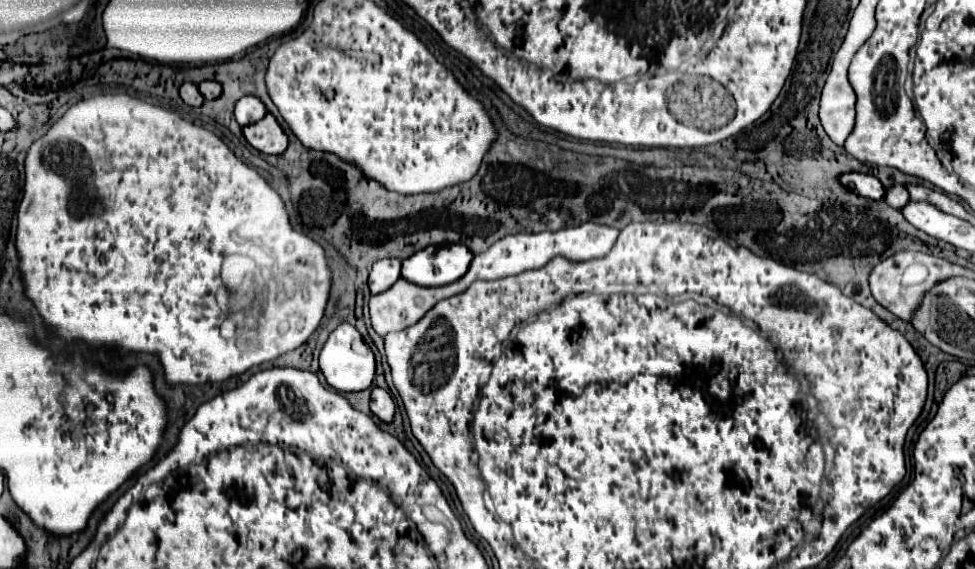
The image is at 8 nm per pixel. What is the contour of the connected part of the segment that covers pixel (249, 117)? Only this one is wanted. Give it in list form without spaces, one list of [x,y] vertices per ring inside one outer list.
[[[253,95],[241,97],[241,99],[237,101],[237,105],[235,105],[235,119],[237,119],[237,123],[239,123],[241,127],[251,125],[251,123],[263,119],[265,113],[267,113],[265,105],[263,105],[257,97],[253,97]]]

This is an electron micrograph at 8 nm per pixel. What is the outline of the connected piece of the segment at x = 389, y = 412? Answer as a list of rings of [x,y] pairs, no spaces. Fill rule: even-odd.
[[[375,387],[371,391],[371,403],[369,403],[369,409],[371,413],[383,421],[383,423],[391,423],[393,421],[393,415],[395,415],[395,403],[391,399],[391,395],[381,389],[381,387]]]

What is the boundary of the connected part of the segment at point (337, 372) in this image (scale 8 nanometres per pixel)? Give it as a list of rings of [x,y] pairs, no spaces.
[[[341,323],[327,339],[327,343],[321,349],[319,355],[319,365],[321,371],[327,379],[327,383],[341,391],[341,393],[349,393],[349,391],[363,391],[371,385],[371,381],[375,379],[375,357],[373,351],[365,345],[365,341],[361,339],[359,331],[349,325],[349,323]]]

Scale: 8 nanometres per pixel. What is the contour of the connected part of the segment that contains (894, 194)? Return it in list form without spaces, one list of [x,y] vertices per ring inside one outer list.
[[[903,185],[891,187],[891,189],[887,189],[885,203],[889,203],[893,209],[899,209],[899,211],[901,211],[901,209],[909,203],[909,191],[903,189]]]

